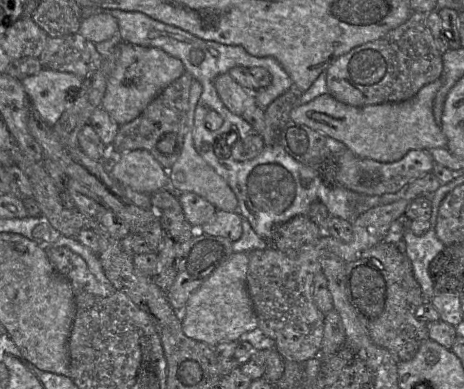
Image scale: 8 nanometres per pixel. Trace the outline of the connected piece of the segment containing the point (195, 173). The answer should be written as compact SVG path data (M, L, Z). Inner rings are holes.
M193 80L189 91L188 111L186 114L185 134L182 150L176 162L168 170L169 188L177 194L196 194L213 205L216 210L225 212L237 212L238 200L234 192L227 185L227 183L215 172L215 170L203 160L203 158L197 153L194 148L194 113L201 93L201 84L198 81Z

